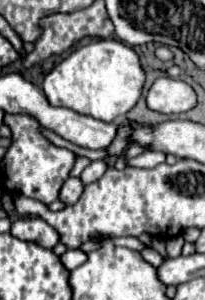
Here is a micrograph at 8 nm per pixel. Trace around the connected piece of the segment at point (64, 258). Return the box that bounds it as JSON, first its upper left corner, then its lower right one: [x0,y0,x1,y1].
[59,250,87,272]

